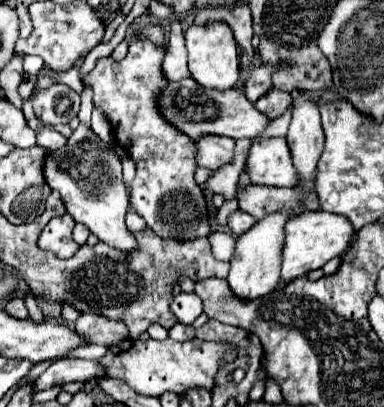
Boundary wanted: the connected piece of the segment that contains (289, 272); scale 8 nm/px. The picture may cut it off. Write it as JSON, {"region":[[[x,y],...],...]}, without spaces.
{"region":[[[305,211],[305,213],[299,213],[285,227],[281,279],[287,283],[291,279],[307,275],[313,269],[321,269],[333,257],[341,257],[347,251],[353,235],[355,235],[353,225],[343,215],[327,213],[327,211]]]}

